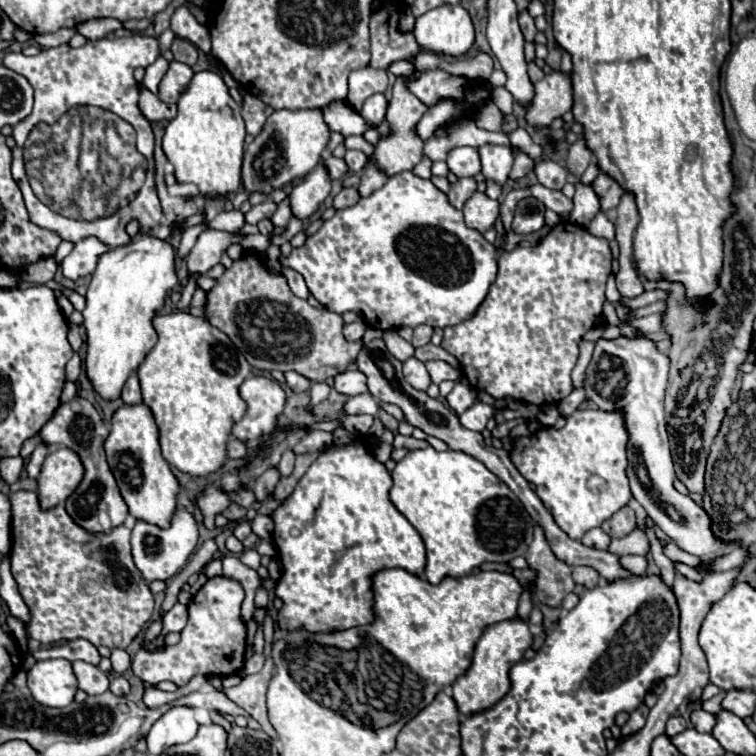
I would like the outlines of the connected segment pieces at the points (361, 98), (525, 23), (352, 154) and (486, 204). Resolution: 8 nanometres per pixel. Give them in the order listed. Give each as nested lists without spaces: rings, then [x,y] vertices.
[[[372,65],[356,69],[348,77],[347,102],[360,111],[362,105],[374,91],[386,91],[388,87],[388,75],[384,69],[374,69]]]
[[[528,11],[520,13],[520,31],[526,41],[534,41],[534,37],[538,33],[538,29],[534,27],[534,19],[528,15]]]
[[[346,151],[344,161],[352,173],[360,173],[364,169],[364,165],[368,163],[368,157],[362,151]]]
[[[476,191],[476,193],[466,201],[462,213],[464,213],[466,225],[468,225],[470,229],[476,229],[476,231],[480,231],[480,233],[486,233],[488,229],[494,227],[498,215],[500,215],[500,203],[494,201],[494,199],[488,199],[484,193],[478,193],[478,191]]]

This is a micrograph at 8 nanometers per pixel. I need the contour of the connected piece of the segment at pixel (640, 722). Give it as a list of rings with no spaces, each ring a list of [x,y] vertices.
[[[640,705],[636,711],[630,713],[630,719],[628,719],[628,723],[622,727],[622,737],[618,739],[618,743],[620,743],[626,735],[634,735],[634,733],[638,733],[638,731],[646,725],[648,711],[650,711],[650,709],[648,709],[646,705]]]

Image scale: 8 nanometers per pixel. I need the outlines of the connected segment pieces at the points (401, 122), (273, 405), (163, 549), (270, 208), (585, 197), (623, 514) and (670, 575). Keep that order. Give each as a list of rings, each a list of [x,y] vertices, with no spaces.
[[[414,75],[408,77],[398,77],[396,85],[394,85],[394,95],[388,103],[388,113],[386,113],[386,121],[390,121],[390,133],[384,135],[376,145],[374,145],[374,153],[370,157],[370,161],[382,169],[384,175],[392,177],[396,173],[402,173],[406,169],[414,169],[416,163],[420,163],[424,159],[424,143],[416,133],[416,125],[420,121],[420,117],[426,113],[424,105],[420,105],[420,101],[416,101],[416,97],[412,97],[412,93],[408,93],[406,83],[412,79]]]
[[[250,375],[240,385],[240,397],[248,409],[246,415],[234,423],[232,435],[240,441],[248,441],[272,433],[286,401],[282,387],[274,379]]]
[[[176,509],[176,517],[172,519],[170,529],[160,529],[156,525],[148,525],[144,521],[136,521],[132,527],[132,557],[136,567],[142,571],[144,581],[168,581],[176,573],[180,573],[188,561],[188,557],[196,551],[198,545],[198,527],[194,517],[184,509]]]
[[[268,199],[268,201],[260,203],[260,205],[254,205],[254,207],[250,209],[250,213],[246,215],[246,221],[248,221],[250,225],[258,225],[262,219],[270,219],[270,217],[274,215],[276,207],[278,207],[278,205],[276,205],[272,199]]]
[[[576,183],[576,195],[574,195],[574,211],[570,221],[578,225],[588,225],[594,215],[600,213],[600,201],[592,187],[584,187],[582,183]]]
[[[626,505],[620,511],[616,511],[610,519],[606,519],[602,523],[602,529],[610,535],[610,537],[624,537],[626,533],[630,533],[636,527],[636,515],[634,511]]]
[[[647,516],[646,518],[646,534],[651,545],[651,555],[655,564],[660,569],[662,579],[669,587],[673,586],[676,571],[673,563],[663,553],[662,546],[655,535],[655,523]]]

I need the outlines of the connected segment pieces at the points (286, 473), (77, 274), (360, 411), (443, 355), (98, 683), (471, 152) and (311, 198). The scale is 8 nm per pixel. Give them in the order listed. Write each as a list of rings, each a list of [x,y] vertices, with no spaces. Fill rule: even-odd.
[[[286,451],[284,455],[282,455],[282,461],[278,463],[278,471],[280,471],[280,475],[282,477],[290,477],[292,475],[292,469],[294,469],[294,453],[292,451]]]
[[[86,237],[82,241],[78,241],[72,249],[72,253],[60,263],[64,277],[68,279],[80,279],[86,275],[92,275],[96,269],[96,263],[100,259],[102,253],[108,253],[110,249],[98,241],[96,237]]]
[[[362,393],[356,397],[350,397],[344,403],[344,413],[346,415],[378,415],[378,405],[370,393]]]
[[[428,343],[428,345],[424,345],[424,347],[418,347],[414,357],[416,357],[418,361],[422,361],[422,363],[426,363],[426,361],[430,361],[430,359],[438,359],[438,361],[446,361],[446,363],[452,365],[452,367],[458,367],[458,361],[456,361],[454,355],[450,355],[450,353],[444,351],[442,347],[434,347],[432,343]]]
[[[74,661],[74,675],[78,679],[78,687],[88,695],[102,695],[108,691],[108,675],[102,673],[96,665],[88,665],[84,661]]]
[[[474,147],[452,149],[448,153],[446,163],[456,177],[474,177],[476,173],[480,173],[480,157],[478,157],[478,149]]]
[[[320,163],[298,185],[294,185],[290,193],[290,211],[298,219],[312,217],[322,207],[328,195],[330,195],[330,177],[328,173],[324,173],[324,167]]]

